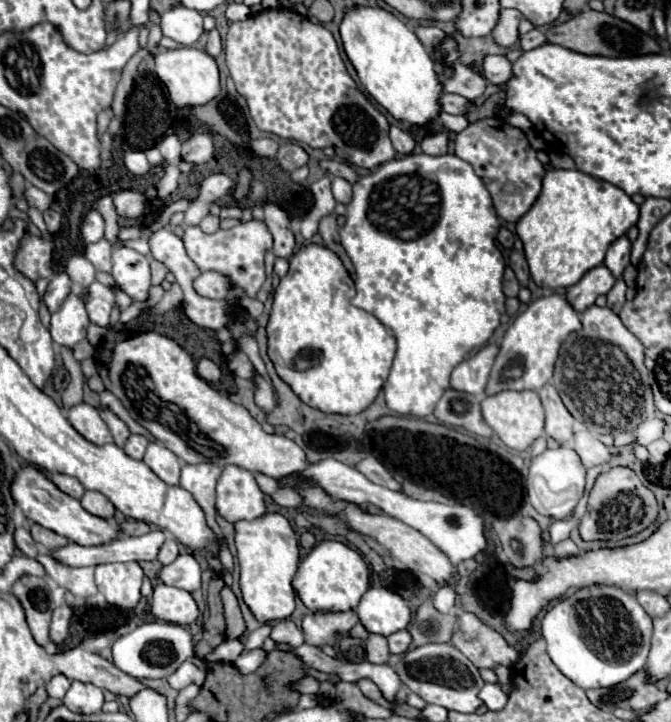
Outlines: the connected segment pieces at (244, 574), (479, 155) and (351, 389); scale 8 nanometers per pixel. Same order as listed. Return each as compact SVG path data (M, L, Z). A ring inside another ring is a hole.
M267 513L253 521L239 521L235 523L235 547L241 567L241 595L253 617L261 623L287 619L295 609L291 581L299 565L299 543L289 521L279 513Z
M491 117L471 123L456 136L454 153L473 165L475 173L481 177L487 191L491 193L495 211L503 221L515 223L531 209L541 193L545 167L537 159L537 151L529 145L525 133L509 125L505 119Z
M307 245L303 249L299 249L293 257L291 257L291 263L289 263L289 271L287 275L281 279L279 287L275 289L273 293L273 307L271 307L271 313L269 313L269 323L267 323L267 347L269 347L269 357L275 365L275 371L277 375L295 391L295 395L299 395L299 399L303 399L303 403L307 403L309 407L315 407L323 413L341 413L341 415L355 415L355 413L361 413L365 411L373 399L377 397L377 393L381 391L387 375L389 375L389 369L391 369L391 363L393 363L393 357L395 357L395 339L393 335L383 327L383 323L379 323L379 319L375 319L371 313L359 309L359 307L353 307L351 305L351 297L355 295L355 283L353 279L349 277L349 273L345 271L343 263L339 261L339 257L323 247L323 245Z

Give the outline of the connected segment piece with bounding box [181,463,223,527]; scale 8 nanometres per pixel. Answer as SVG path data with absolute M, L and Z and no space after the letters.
M213 463L183 465L181 469L181 487L193 495L193 499L205 511L207 523L211 527L219 527L215 511L215 485L221 477L221 471L223 469Z

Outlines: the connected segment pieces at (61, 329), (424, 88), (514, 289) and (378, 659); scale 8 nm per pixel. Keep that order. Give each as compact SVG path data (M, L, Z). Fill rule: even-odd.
M71 293L63 307L51 315L49 333L53 337L53 343L73 349L81 339L85 339L87 327L89 317L85 311L85 303L77 297L77 293Z
M361 5L351 7L345 11L339 31L343 49L353 63L359 81L395 119L411 125L425 125L439 115L439 97L443 91L435 63L417 35L391 11Z
M507 267L507 269L505 269L505 279L503 279L503 293L505 293L507 297L517 297L519 289L521 289L521 287L519 287L513 271Z
M369 635L367 639L367 661L369 663L387 663L389 659L389 647L387 647L387 639L383 635Z

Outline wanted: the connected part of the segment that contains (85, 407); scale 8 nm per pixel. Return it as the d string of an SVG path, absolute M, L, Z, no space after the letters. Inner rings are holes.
M79 403L73 405L67 411L67 419L69 423L91 443L95 445L105 445L105 443L113 443L113 437L105 425L105 421L101 419L99 411L89 405L89 403Z

